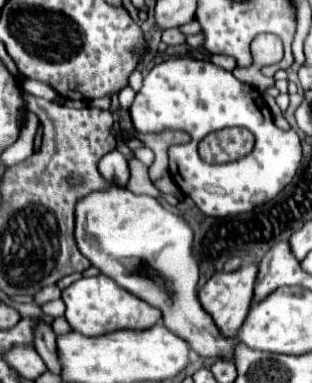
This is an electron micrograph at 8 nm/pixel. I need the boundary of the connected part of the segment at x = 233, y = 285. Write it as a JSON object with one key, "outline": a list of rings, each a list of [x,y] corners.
{"outline":[[[249,263],[247,267],[241,267],[235,273],[215,273],[199,291],[197,297],[201,301],[201,307],[213,315],[213,323],[217,325],[217,329],[221,329],[223,337],[233,337],[233,333],[237,333],[237,329],[243,325],[247,313],[249,313],[249,303],[253,297],[253,283],[255,283],[255,275],[257,275],[257,265]]]}

